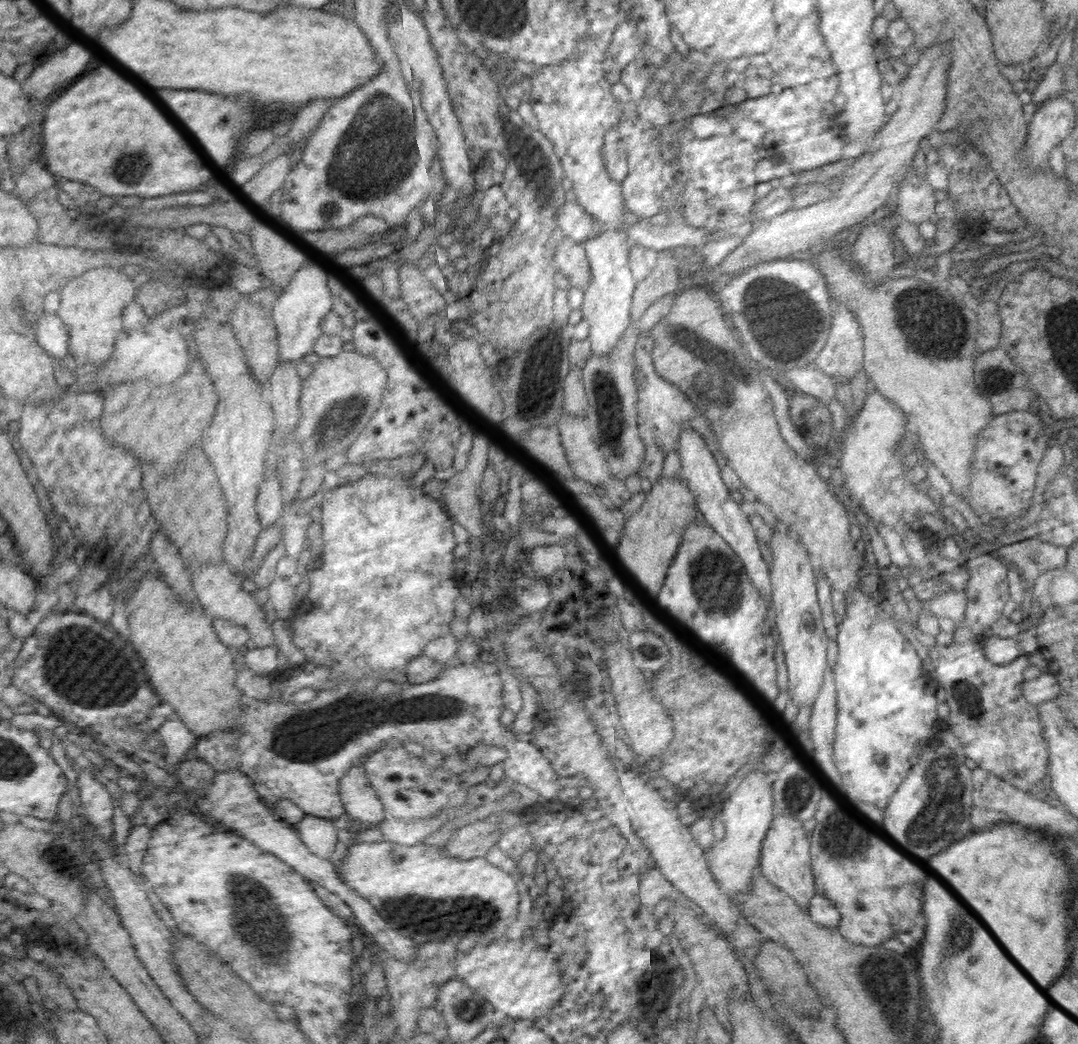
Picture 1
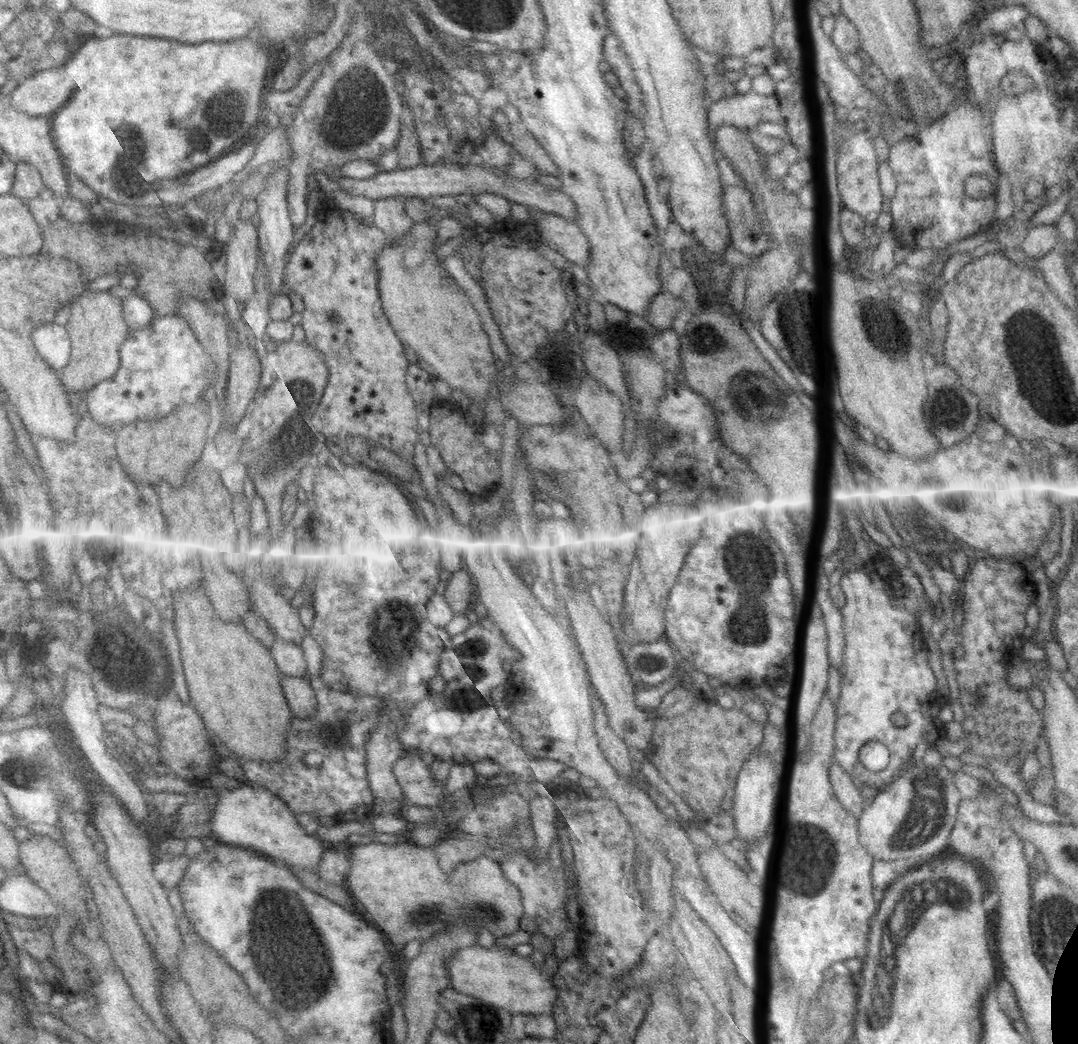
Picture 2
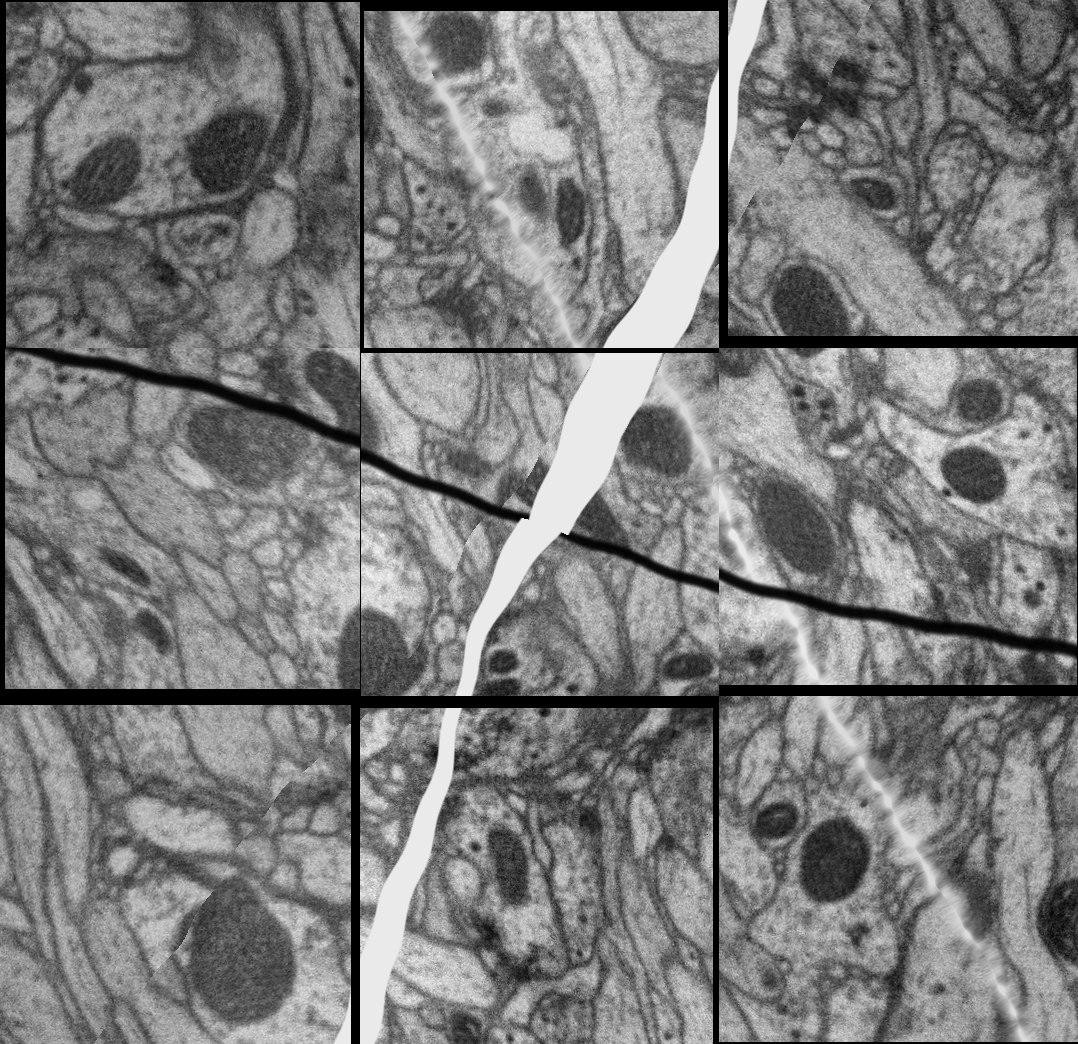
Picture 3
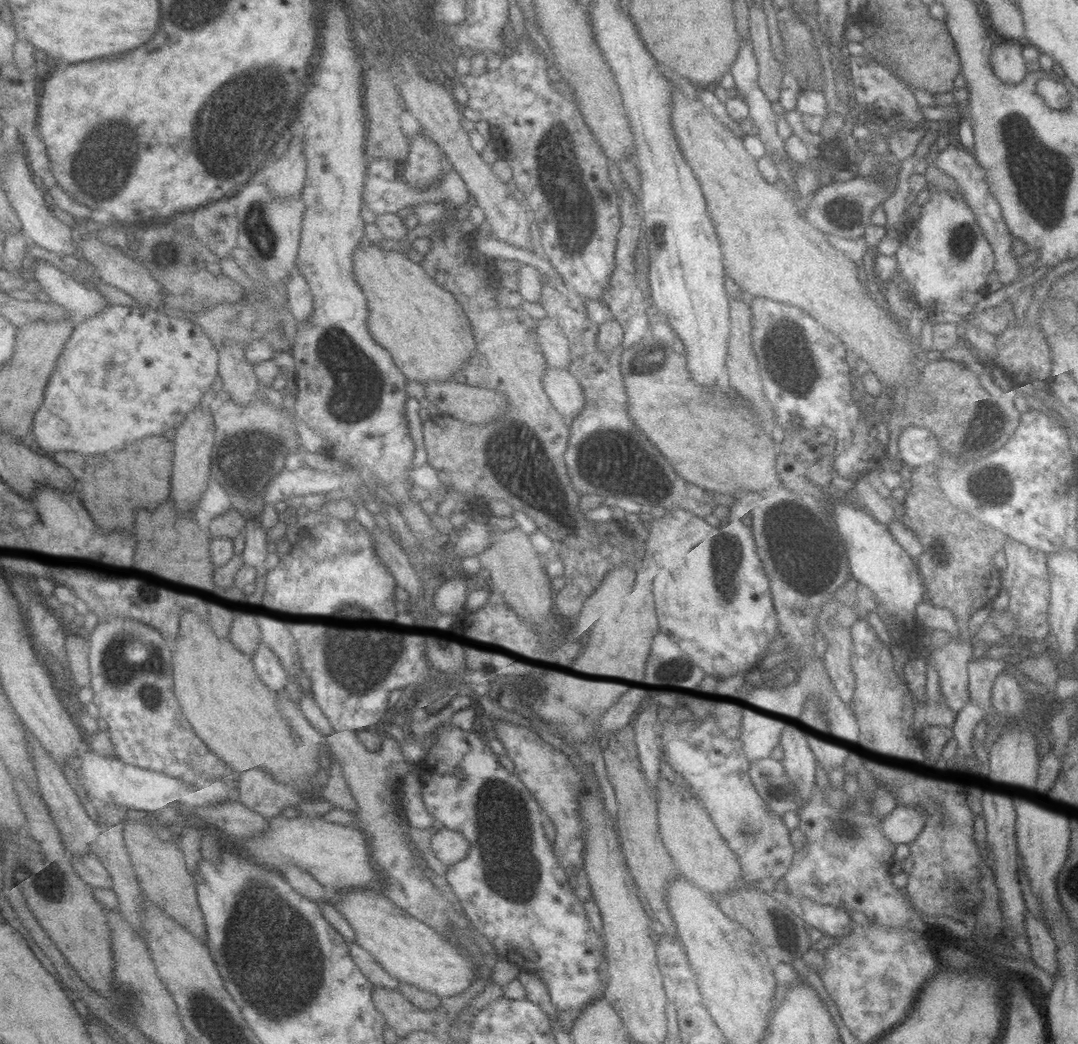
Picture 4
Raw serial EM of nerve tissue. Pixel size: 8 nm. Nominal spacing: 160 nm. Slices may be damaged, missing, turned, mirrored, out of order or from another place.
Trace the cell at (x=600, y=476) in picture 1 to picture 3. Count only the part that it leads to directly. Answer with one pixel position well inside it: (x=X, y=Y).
(x=551, y=417)

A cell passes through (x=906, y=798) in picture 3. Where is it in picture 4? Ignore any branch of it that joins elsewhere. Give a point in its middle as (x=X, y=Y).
(x=901, y=826)

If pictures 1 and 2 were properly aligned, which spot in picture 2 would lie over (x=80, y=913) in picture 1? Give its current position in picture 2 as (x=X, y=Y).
(x=124, y=961)

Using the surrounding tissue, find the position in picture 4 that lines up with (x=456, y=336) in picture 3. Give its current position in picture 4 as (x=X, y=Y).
(x=457, y=299)

